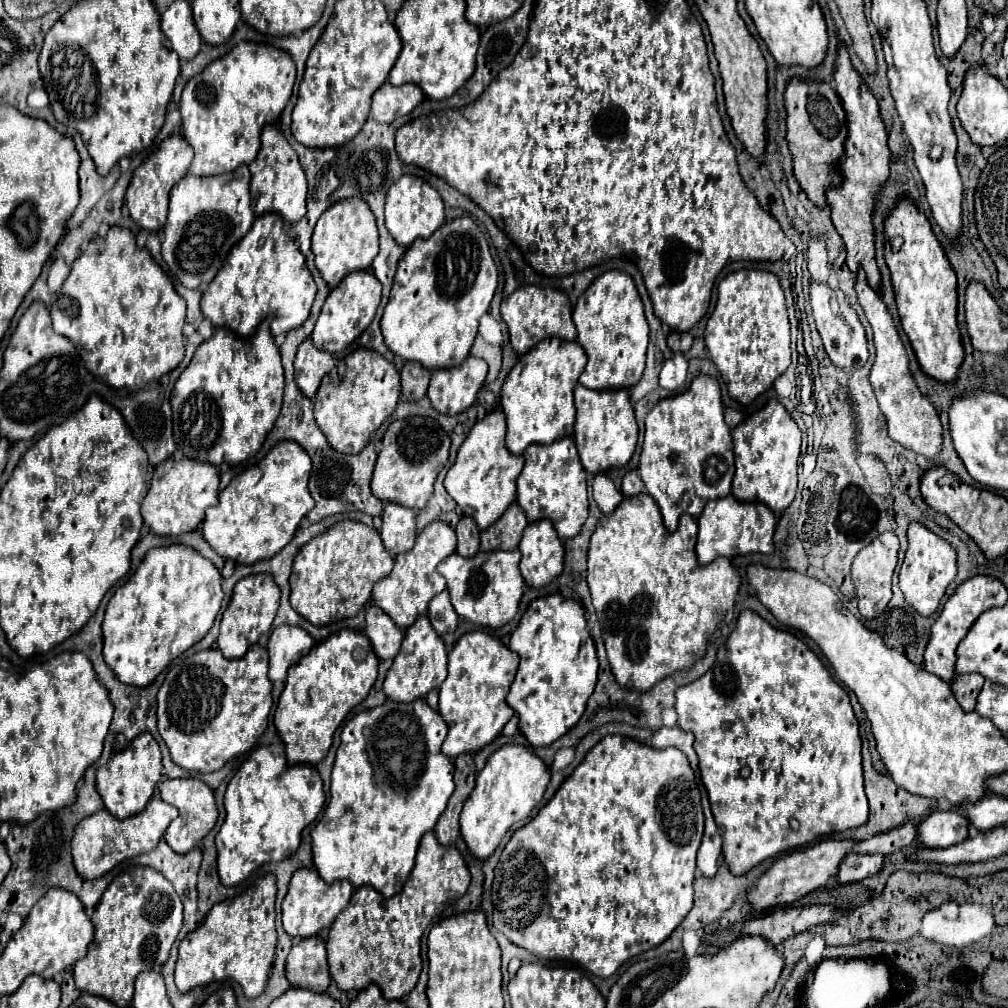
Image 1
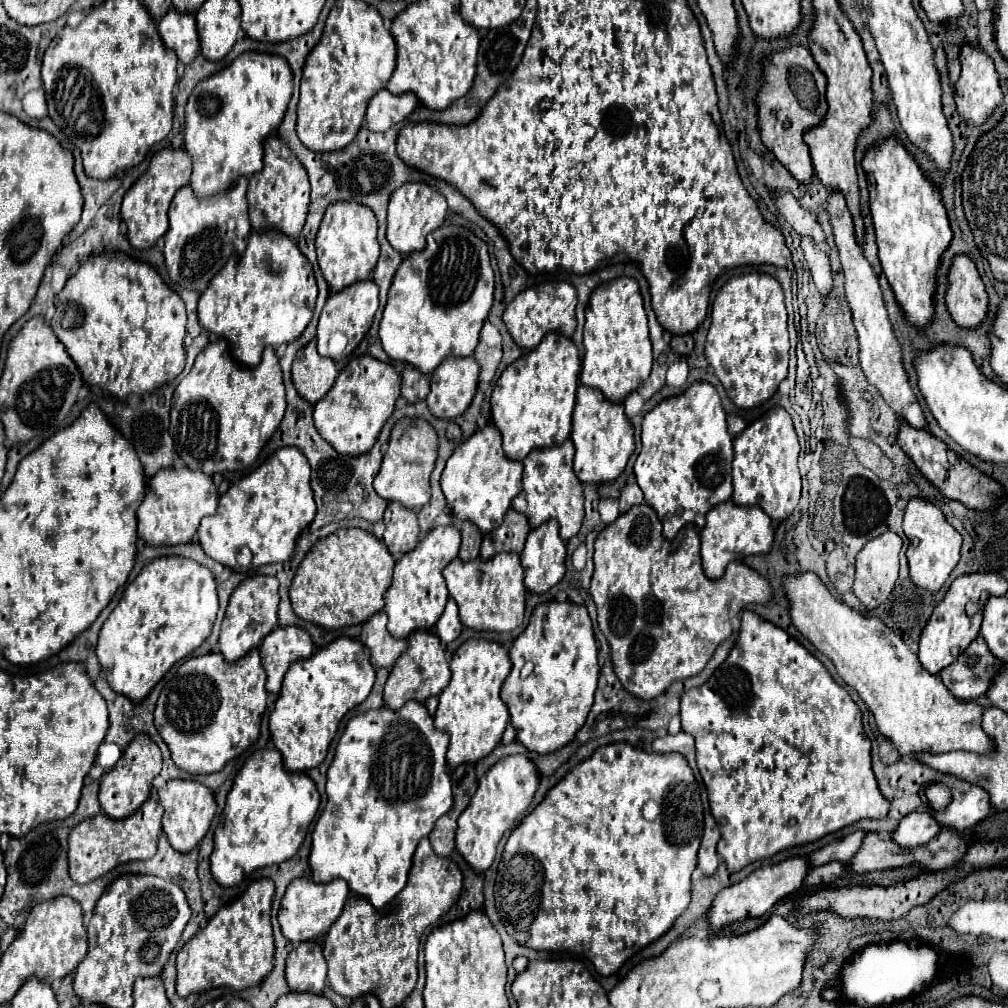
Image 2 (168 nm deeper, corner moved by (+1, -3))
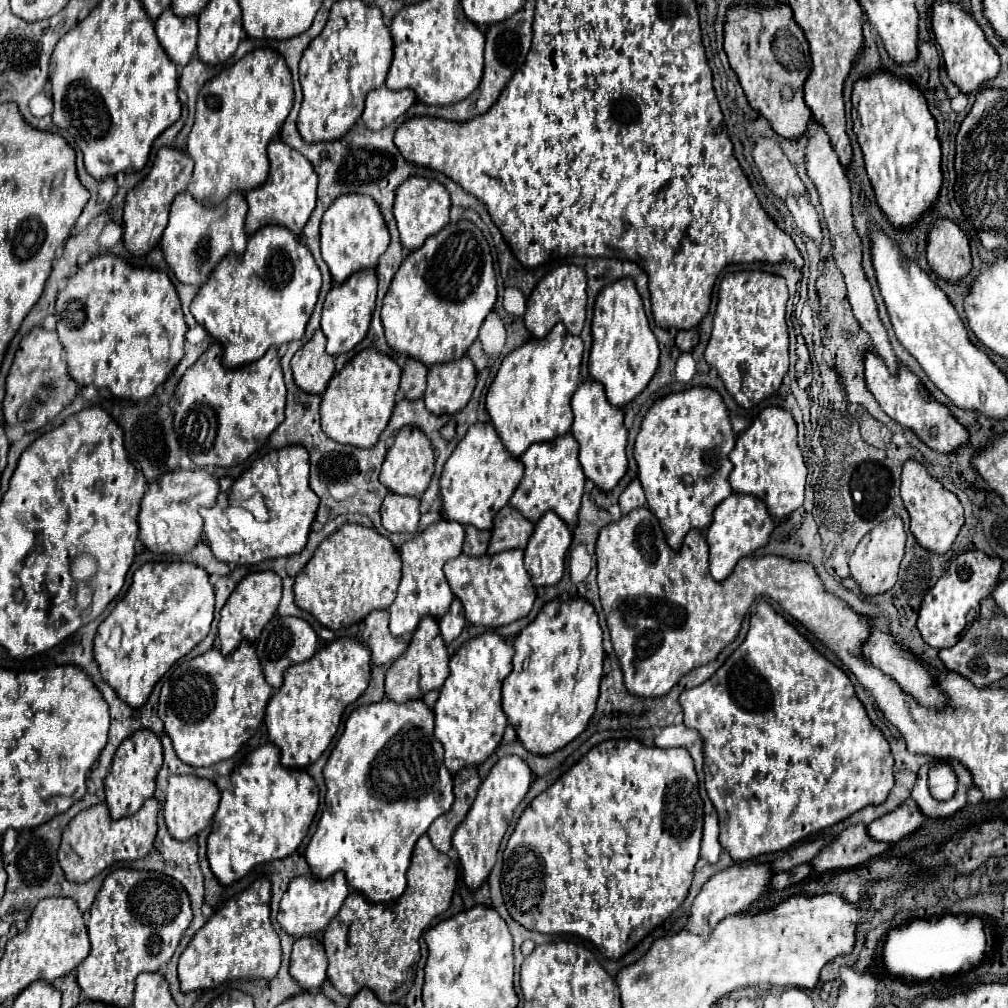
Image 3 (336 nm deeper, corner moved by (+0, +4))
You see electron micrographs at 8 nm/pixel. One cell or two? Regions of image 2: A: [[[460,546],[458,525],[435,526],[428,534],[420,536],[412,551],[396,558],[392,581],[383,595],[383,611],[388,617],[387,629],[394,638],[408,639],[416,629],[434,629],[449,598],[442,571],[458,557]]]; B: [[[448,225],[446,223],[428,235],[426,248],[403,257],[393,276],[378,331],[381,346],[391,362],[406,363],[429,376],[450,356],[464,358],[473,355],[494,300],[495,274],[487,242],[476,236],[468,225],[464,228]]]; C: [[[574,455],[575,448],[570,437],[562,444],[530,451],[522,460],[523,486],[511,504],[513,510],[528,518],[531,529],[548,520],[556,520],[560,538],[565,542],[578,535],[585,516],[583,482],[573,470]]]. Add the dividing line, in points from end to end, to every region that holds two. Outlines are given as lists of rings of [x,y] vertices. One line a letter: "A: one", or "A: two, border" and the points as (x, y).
A: one
B: one
C: one

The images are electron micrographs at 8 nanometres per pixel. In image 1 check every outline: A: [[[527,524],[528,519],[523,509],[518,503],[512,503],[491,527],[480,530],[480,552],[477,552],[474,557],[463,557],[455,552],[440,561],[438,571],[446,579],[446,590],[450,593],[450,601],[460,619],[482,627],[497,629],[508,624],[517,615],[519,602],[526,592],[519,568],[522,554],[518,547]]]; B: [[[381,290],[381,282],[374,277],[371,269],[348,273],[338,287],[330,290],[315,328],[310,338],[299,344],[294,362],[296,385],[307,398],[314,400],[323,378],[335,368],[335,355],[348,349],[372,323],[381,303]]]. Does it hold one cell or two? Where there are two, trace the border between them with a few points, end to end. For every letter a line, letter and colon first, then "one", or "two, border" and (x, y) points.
A: two, border (517, 549), (496, 548), (486, 552), (480, 551)
B: two, border (310, 337), (318, 348), (334, 355)

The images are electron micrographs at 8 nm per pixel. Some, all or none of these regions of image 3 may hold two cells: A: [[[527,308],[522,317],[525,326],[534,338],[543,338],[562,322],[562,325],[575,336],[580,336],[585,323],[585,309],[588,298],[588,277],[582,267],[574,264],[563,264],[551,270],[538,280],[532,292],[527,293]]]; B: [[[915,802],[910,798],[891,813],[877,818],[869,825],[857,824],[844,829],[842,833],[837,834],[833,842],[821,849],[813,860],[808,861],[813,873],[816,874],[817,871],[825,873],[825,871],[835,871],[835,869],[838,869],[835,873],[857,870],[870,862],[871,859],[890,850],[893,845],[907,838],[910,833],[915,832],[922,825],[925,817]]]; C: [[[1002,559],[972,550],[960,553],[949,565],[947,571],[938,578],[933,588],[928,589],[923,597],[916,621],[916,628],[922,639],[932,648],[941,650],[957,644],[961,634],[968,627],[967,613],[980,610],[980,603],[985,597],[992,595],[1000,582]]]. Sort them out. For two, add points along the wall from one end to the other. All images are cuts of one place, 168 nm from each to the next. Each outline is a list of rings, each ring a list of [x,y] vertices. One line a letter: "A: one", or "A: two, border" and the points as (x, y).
A: one
B: two, border (866, 826), (866, 833), (871, 838), (888, 842), (892, 845)
C: one

